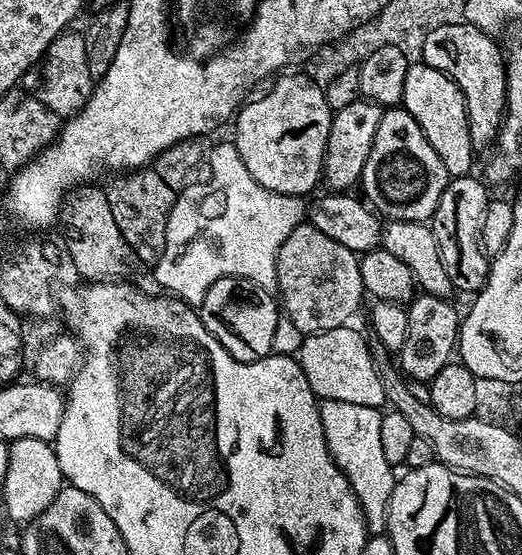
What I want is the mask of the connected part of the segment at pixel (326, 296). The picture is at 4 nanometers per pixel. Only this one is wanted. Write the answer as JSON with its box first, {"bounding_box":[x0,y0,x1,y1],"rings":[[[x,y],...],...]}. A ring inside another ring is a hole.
{"bounding_box":[276,223,366,335],"rings":[[[302,223],[286,235],[286,241],[276,256],[276,289],[282,313],[288,316],[288,321],[300,332],[300,335],[330,331],[331,328],[347,326],[360,309],[360,300],[365,300],[366,294],[362,283],[360,257],[352,253],[342,243],[334,243],[330,235],[322,235],[314,225]]]}

